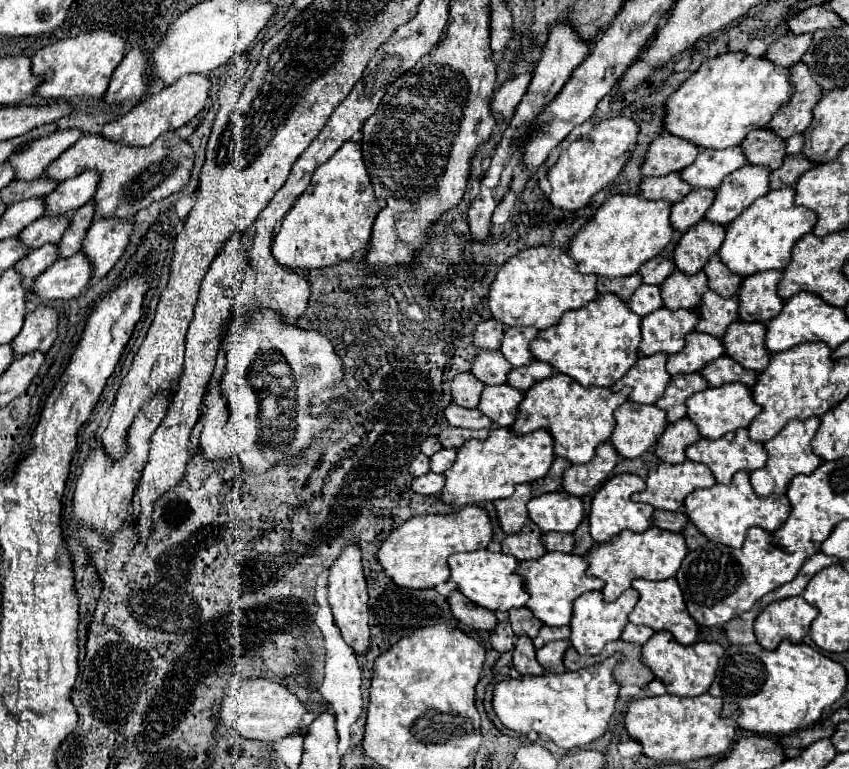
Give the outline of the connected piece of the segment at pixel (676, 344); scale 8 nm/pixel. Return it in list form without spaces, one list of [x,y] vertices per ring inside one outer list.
[[[659,308],[641,320],[641,356],[653,356],[657,352],[677,354],[685,346],[685,334],[697,326],[697,314],[693,310],[667,310]]]

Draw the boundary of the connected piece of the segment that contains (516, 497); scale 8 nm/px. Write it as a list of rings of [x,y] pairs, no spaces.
[[[519,484],[511,498],[495,500],[497,520],[505,534],[517,534],[529,520],[525,512],[527,500],[531,500],[531,484]]]

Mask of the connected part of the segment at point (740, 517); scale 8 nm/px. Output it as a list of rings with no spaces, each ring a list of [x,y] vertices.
[[[737,472],[731,484],[727,486],[715,484],[711,488],[693,490],[683,502],[683,512],[689,518],[689,522],[693,522],[703,536],[707,536],[707,540],[731,548],[741,548],[745,540],[745,532],[751,526],[759,526],[767,532],[775,532],[789,516],[789,500],[785,500],[785,494],[759,498],[751,488],[749,474]]]

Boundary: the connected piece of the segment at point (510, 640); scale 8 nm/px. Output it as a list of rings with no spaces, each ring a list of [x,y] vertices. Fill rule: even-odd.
[[[507,622],[497,624],[495,630],[491,632],[491,646],[493,646],[493,650],[503,654],[503,652],[509,652],[513,648],[513,644],[515,644],[515,634],[509,628],[509,624]]]

